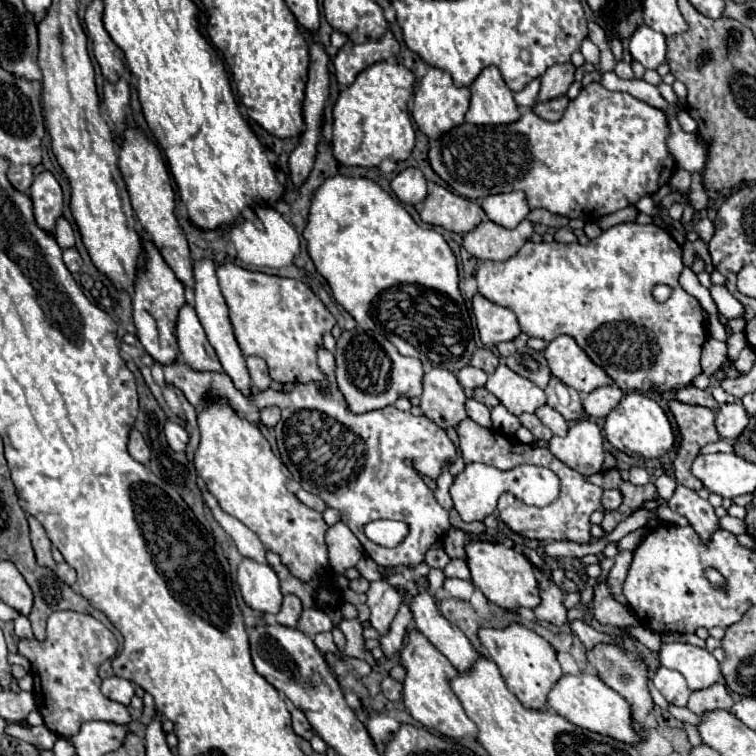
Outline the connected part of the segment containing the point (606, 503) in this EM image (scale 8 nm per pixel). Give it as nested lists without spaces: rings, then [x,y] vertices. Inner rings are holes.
[[[615,489],[605,490],[603,493],[602,504],[605,509],[609,511],[617,509],[617,507],[621,505],[621,493]]]

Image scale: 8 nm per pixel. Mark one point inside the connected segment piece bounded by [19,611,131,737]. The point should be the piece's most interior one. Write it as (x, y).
(67, 693)

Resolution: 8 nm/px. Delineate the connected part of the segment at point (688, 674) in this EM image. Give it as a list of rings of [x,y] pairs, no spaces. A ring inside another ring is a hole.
[[[689,643],[661,645],[659,659],[663,667],[679,671],[687,679],[691,691],[711,687],[721,679],[717,659],[707,649],[699,649]]]

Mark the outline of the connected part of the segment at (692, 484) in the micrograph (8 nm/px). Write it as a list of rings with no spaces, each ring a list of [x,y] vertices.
[[[675,399],[669,401],[669,409],[679,425],[679,433],[683,437],[677,459],[673,463],[675,467],[675,479],[677,483],[699,491],[703,489],[703,483],[691,475],[691,463],[697,457],[699,449],[707,443],[719,441],[717,429],[715,429],[715,413],[701,405],[685,405]]]

